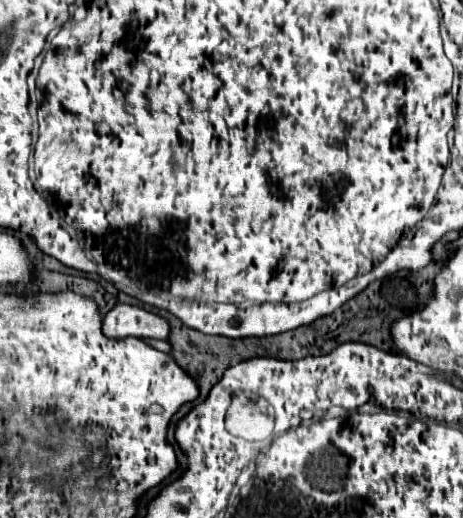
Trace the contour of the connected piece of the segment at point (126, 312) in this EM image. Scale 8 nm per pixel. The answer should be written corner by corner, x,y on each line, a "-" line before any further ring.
117,302
115,308
105,314
101,330
109,338
135,336
135,338
167,340
169,336
169,324
165,318
123,302

